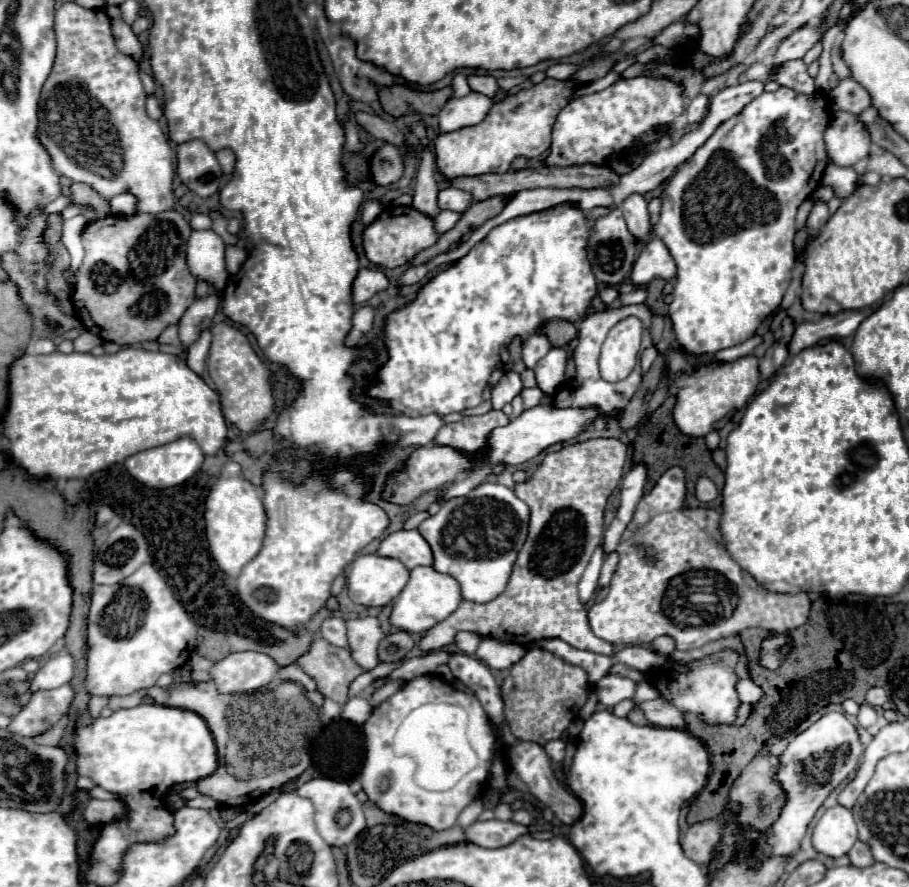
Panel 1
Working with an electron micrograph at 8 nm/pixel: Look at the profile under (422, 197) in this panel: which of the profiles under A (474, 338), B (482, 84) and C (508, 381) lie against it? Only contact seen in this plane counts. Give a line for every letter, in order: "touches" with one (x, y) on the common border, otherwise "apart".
A: apart
B: apart
C: apart

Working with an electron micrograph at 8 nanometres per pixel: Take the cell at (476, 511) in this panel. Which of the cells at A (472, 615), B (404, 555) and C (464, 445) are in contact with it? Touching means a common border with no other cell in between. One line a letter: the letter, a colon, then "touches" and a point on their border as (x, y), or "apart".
A: touches (517, 554)
B: touches (427, 543)
C: apart

